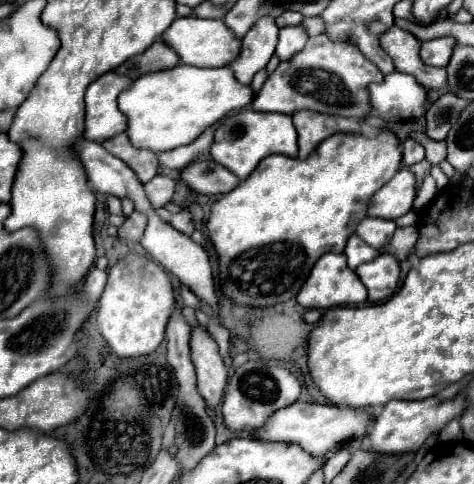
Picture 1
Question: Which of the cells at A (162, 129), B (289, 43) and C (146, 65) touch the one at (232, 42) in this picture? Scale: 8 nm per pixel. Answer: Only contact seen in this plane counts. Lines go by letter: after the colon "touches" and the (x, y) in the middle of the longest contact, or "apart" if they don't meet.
A: touches (204, 67)
B: apart
C: touches (172, 49)

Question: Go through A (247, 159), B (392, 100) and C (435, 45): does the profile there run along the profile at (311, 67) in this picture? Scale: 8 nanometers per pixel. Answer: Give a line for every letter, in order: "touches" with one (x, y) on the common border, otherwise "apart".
A: touches (270, 111)
B: touches (370, 96)
C: apart

